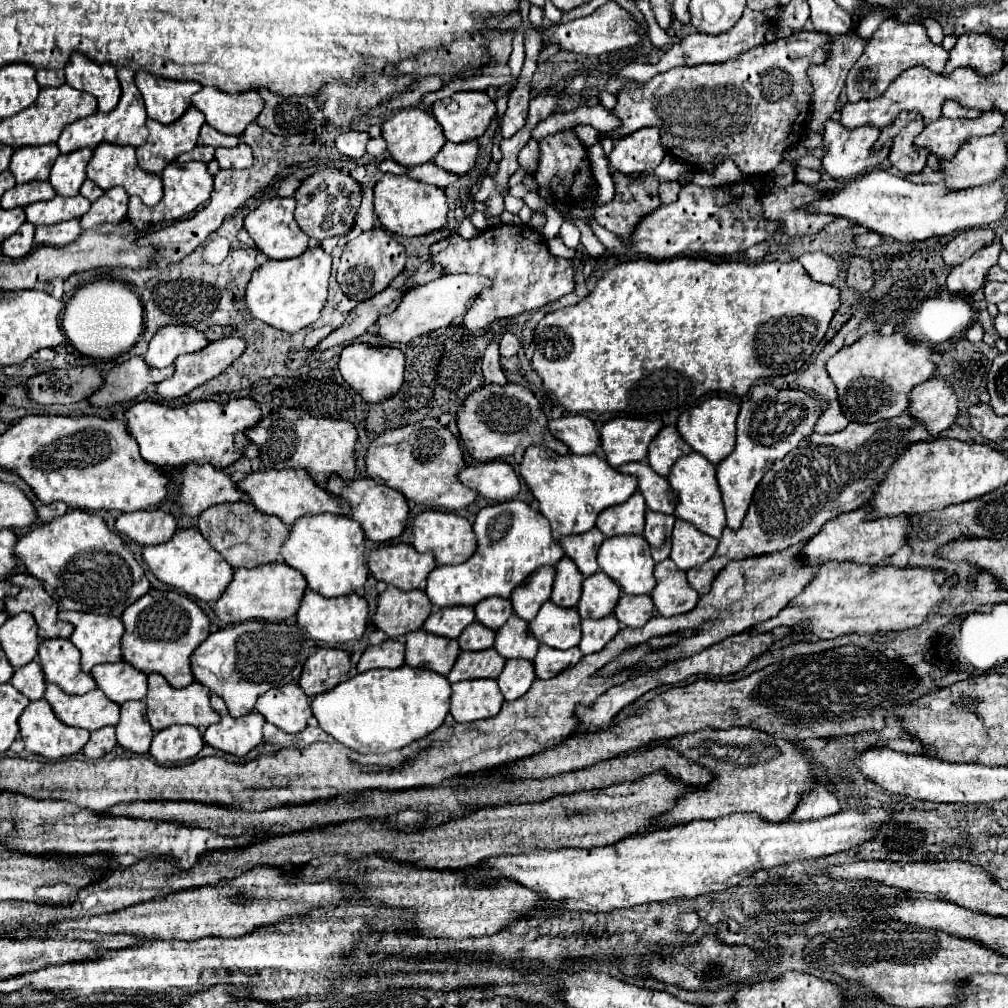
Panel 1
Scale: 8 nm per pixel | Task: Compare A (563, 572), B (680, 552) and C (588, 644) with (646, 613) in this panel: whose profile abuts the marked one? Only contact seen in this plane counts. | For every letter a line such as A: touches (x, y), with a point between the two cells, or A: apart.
A: apart
B: apart
C: touches (617, 618)

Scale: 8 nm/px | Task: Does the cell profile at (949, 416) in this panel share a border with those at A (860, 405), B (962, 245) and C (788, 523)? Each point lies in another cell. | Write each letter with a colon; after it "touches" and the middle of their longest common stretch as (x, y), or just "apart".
A: touches (913, 388)
B: apart
C: touches (922, 422)

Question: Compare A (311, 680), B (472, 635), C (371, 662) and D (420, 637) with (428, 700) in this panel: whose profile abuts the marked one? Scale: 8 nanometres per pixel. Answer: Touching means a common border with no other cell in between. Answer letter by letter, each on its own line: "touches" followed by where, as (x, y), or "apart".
A: touches (330, 689)
B: apart
C: touches (382, 668)
D: touches (425, 669)

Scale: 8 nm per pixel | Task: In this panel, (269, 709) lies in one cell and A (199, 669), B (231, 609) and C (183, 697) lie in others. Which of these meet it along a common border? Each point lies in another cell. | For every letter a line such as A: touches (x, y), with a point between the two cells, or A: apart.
A: touches (270, 689)
B: apart
C: apart

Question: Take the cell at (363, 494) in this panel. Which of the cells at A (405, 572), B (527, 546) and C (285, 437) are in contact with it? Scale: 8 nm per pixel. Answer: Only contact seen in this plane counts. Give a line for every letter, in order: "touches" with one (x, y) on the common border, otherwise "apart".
A: touches (385, 543)
B: apart
C: touches (339, 477)

